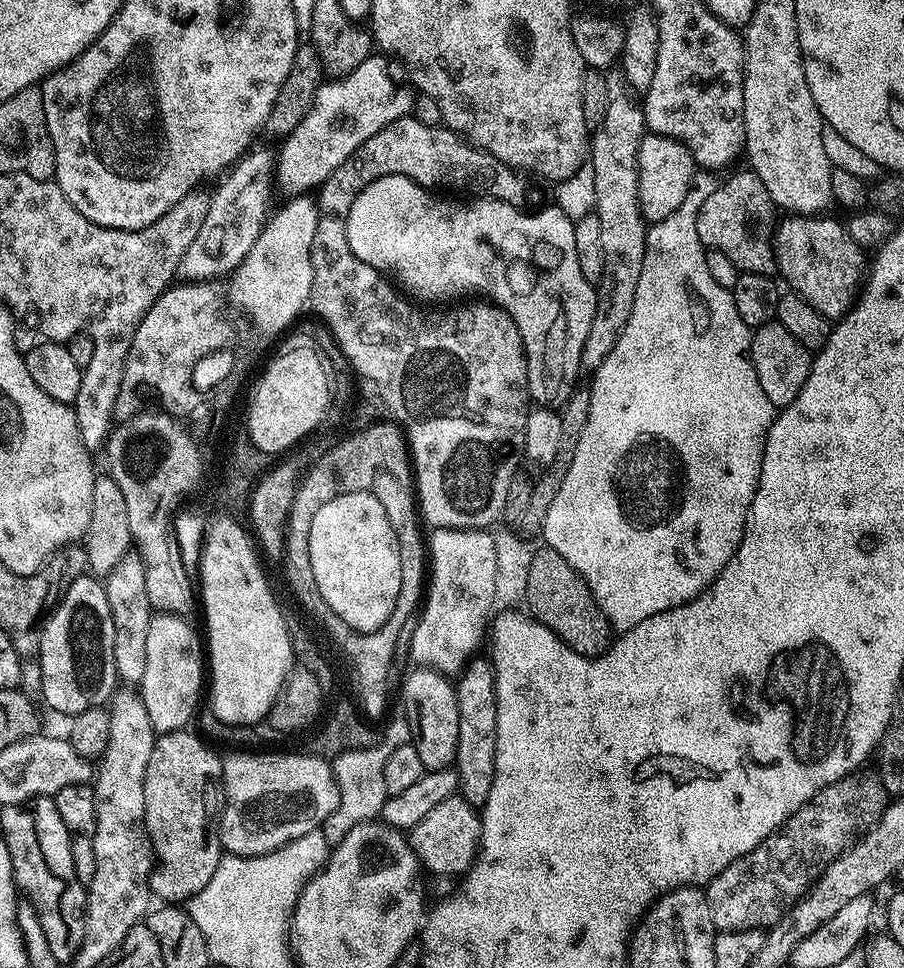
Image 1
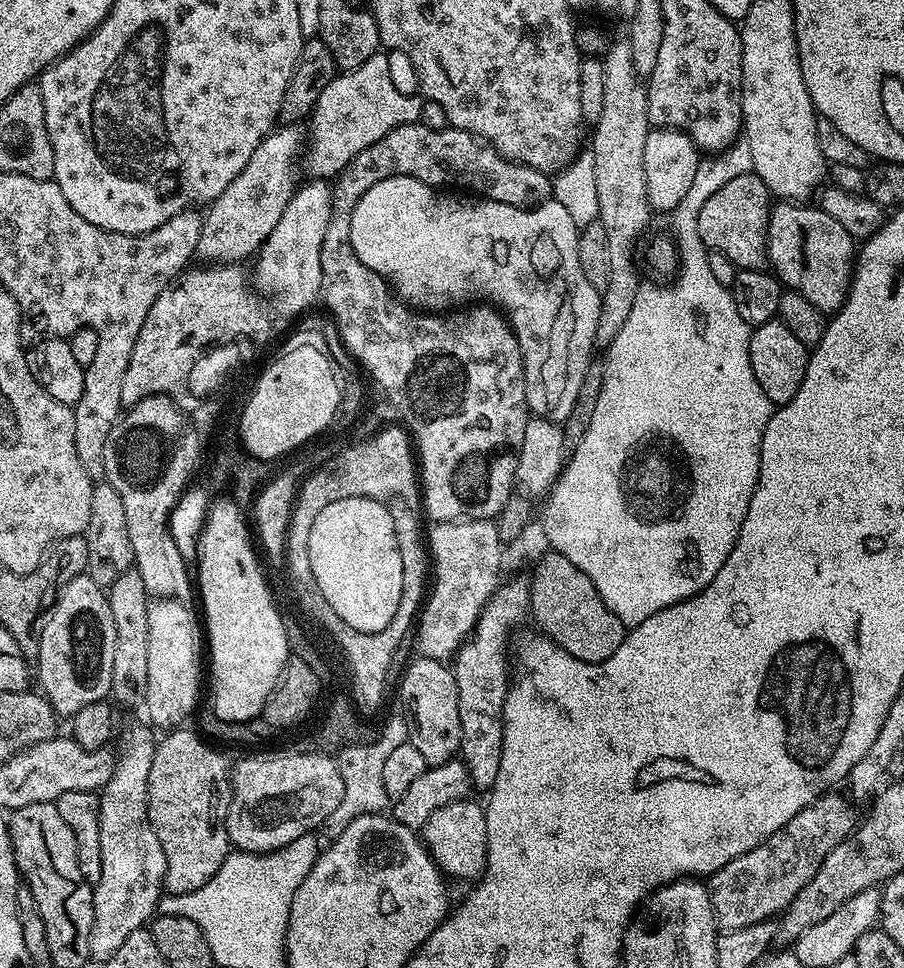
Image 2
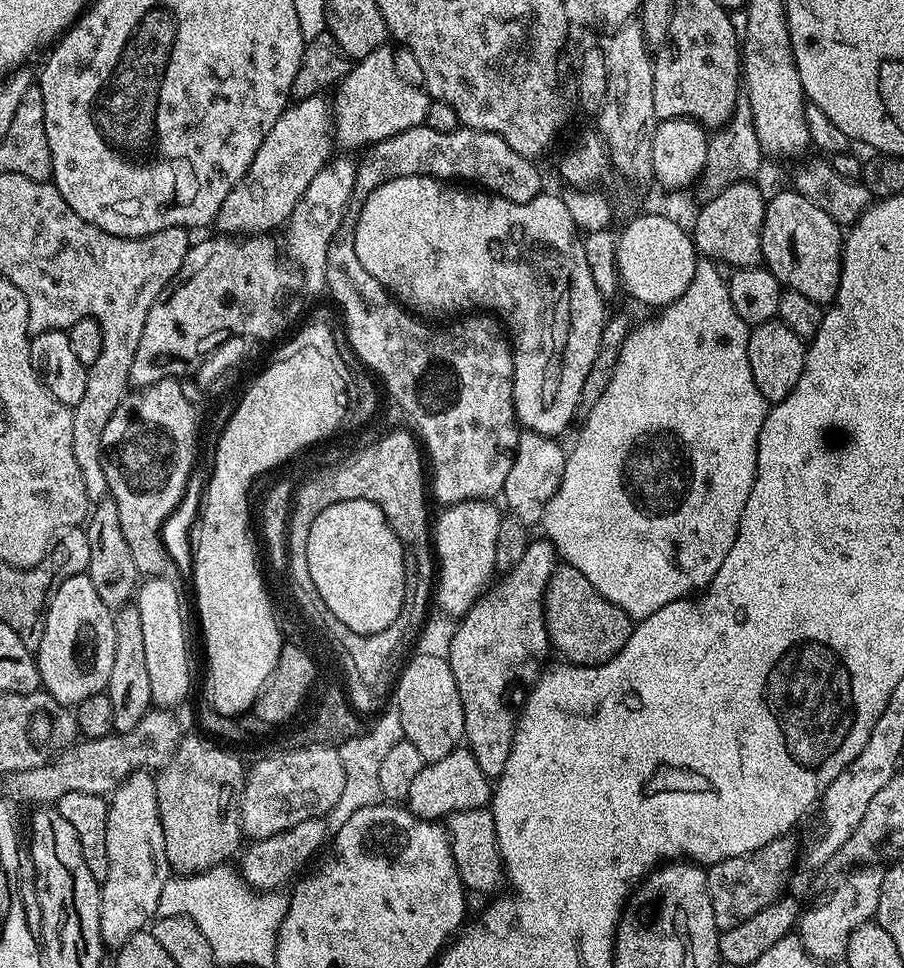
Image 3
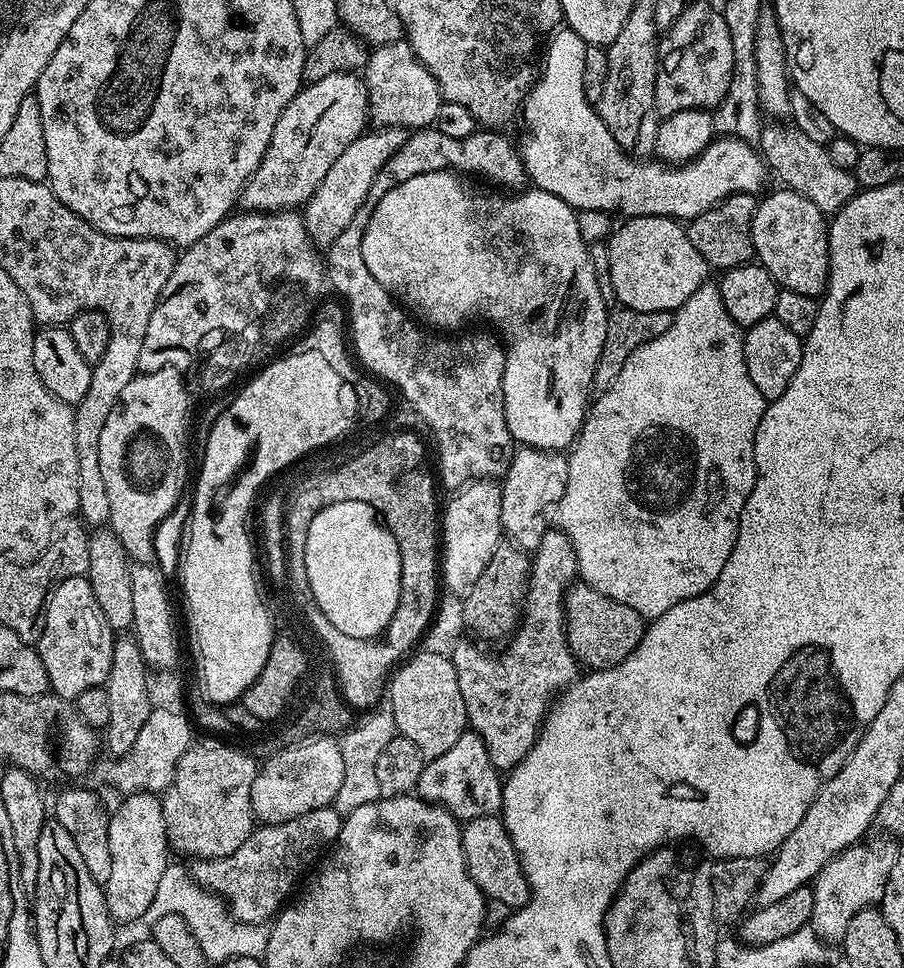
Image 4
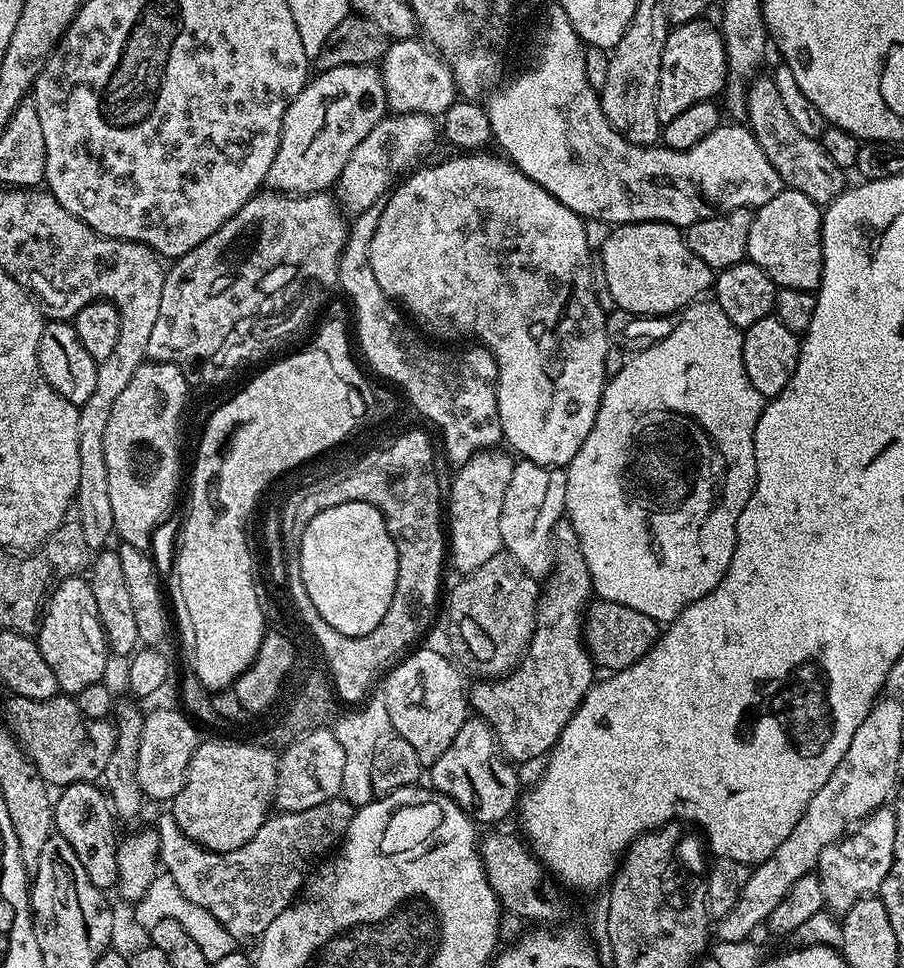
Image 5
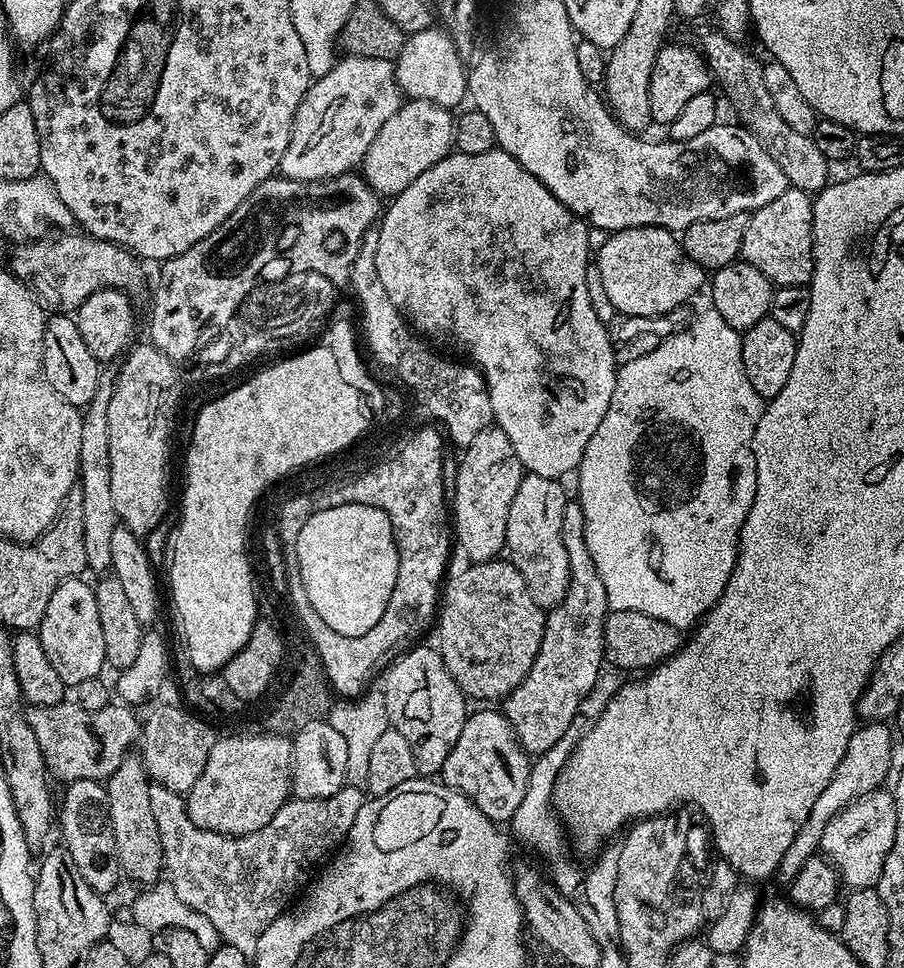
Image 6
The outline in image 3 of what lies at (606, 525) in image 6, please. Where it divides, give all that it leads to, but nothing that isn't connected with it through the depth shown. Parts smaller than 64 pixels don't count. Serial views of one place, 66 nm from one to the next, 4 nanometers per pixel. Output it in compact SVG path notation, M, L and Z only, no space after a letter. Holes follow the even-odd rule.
M707 258L697 259L696 273L690 286L686 287L686 292L672 304L661 307L653 320L648 320L645 324L637 323L628 333L620 347L610 386L606 386L606 394L598 398L590 414L583 417L584 429L581 430L576 445L567 453L562 482L544 511L543 535L552 541L559 559L582 570L582 574L590 578L590 586L594 586L594 590L598 590L602 598L631 616L633 621L645 620L647 616L654 614L654 610L662 610L662 606L670 602L707 589L714 574L718 574L718 566L726 562L726 554L730 554L730 546L734 546L734 538L740 533L742 510L746 510L746 498L750 498L750 490L756 481L758 434L762 430L762 422L766 422L770 405L766 398L762 398L762 390L754 386L754 374L750 374L750 325L738 318L734 302L730 302L727 279L718 274L716 267Z

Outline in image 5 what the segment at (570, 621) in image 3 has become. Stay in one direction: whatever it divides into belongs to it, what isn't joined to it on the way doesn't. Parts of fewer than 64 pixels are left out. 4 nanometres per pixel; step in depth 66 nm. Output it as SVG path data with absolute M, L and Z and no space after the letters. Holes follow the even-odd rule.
M596 598L586 609L584 646L597 669L608 668L607 671L613 673L634 666L634 662L642 659L655 646L661 635L662 628L657 620L646 614L638 614L638 610L630 610L630 606Z

